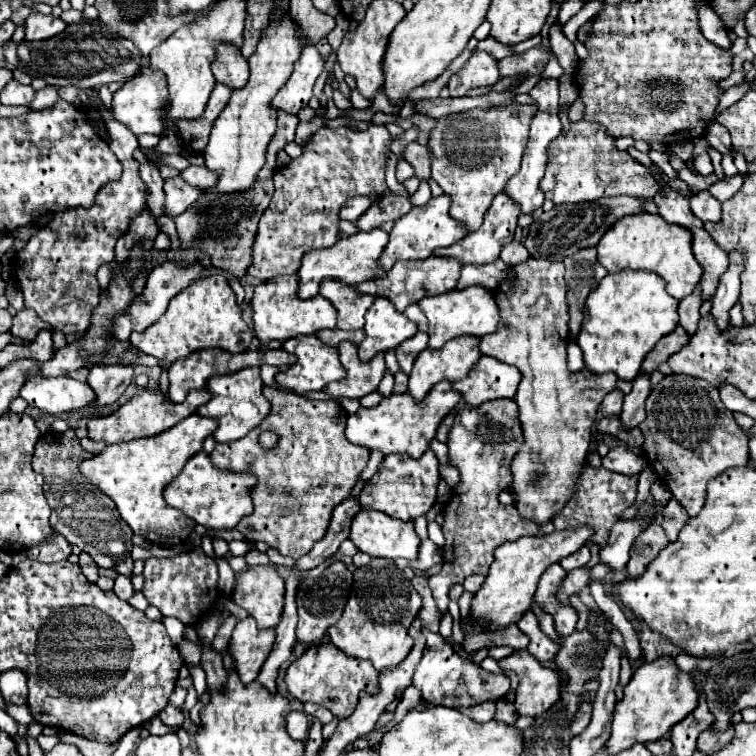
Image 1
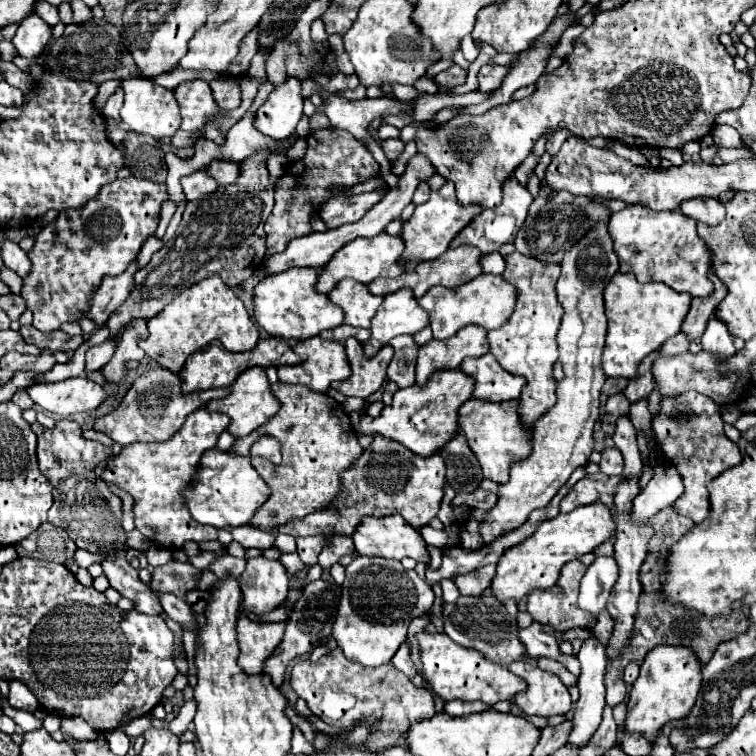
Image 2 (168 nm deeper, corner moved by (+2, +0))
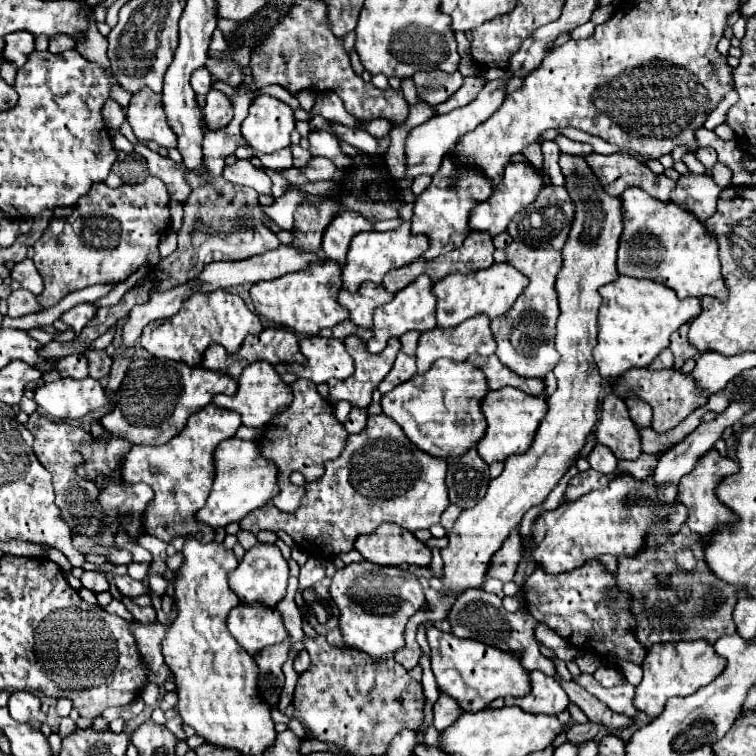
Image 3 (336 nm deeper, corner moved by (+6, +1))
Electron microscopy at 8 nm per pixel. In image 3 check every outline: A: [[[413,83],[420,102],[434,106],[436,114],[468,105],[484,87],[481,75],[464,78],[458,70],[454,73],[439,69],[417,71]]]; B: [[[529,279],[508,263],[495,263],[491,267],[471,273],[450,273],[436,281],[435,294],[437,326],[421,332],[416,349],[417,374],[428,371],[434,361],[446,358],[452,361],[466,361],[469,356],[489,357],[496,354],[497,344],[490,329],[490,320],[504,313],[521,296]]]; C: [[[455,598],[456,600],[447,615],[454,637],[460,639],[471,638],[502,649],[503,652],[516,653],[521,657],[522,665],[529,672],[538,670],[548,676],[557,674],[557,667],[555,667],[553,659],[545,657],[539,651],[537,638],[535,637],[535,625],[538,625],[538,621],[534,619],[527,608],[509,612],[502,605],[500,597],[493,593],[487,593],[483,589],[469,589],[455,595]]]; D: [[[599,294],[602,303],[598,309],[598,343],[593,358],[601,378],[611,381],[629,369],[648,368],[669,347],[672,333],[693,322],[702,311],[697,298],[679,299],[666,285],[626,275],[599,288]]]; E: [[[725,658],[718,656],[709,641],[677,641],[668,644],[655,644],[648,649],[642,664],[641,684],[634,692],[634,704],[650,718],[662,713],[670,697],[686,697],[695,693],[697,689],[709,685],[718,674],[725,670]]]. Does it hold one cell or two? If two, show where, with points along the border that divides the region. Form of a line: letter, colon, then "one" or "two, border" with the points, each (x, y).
A: two, border (464, 78), (460, 87), (447, 100), (440, 102), (435, 107)
B: two, border (490, 319), (480, 312), (452, 326), (437, 326)
C: one
D: one
E: one

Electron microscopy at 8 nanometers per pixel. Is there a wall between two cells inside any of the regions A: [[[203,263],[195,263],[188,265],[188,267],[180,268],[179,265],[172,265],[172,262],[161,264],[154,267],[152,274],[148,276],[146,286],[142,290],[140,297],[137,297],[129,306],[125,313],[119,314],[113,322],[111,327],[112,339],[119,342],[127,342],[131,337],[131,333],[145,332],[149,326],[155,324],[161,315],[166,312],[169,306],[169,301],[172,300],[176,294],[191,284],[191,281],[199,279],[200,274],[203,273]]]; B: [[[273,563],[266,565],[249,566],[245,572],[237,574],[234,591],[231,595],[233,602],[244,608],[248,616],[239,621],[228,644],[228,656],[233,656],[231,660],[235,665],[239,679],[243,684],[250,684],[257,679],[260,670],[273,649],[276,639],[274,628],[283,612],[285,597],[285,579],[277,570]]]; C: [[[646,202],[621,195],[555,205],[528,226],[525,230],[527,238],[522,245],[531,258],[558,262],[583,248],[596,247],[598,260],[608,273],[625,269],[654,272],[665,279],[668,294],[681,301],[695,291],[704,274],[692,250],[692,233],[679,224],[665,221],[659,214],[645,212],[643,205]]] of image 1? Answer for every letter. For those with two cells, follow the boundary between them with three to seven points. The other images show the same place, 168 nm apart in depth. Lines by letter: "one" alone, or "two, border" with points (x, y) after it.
A: one
B: two, border (248, 616), (254, 620), (260, 629), (268, 627), (273, 629)
C: two, border (644, 211), (620, 217), (601, 236), (596, 246)

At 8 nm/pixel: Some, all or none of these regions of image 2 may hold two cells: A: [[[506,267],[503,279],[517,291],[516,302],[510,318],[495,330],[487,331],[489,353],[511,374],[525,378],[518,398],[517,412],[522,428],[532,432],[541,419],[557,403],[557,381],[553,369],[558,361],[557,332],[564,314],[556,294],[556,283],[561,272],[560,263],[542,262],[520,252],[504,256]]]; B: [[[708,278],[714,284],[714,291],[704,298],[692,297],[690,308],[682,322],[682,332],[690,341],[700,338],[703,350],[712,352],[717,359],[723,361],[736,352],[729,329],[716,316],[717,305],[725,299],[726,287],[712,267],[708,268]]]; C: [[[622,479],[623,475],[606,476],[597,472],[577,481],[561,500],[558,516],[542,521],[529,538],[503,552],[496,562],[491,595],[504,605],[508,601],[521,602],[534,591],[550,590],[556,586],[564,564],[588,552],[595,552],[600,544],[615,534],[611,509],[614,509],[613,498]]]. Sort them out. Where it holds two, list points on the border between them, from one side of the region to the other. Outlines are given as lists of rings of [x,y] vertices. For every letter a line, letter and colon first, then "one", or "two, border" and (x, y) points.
A: one
B: two, border (715, 311), (708, 318), (700, 337)
C: two, border (610, 509), (603, 503), (596, 501), (592, 504), (580, 505), (568, 512), (560, 513)

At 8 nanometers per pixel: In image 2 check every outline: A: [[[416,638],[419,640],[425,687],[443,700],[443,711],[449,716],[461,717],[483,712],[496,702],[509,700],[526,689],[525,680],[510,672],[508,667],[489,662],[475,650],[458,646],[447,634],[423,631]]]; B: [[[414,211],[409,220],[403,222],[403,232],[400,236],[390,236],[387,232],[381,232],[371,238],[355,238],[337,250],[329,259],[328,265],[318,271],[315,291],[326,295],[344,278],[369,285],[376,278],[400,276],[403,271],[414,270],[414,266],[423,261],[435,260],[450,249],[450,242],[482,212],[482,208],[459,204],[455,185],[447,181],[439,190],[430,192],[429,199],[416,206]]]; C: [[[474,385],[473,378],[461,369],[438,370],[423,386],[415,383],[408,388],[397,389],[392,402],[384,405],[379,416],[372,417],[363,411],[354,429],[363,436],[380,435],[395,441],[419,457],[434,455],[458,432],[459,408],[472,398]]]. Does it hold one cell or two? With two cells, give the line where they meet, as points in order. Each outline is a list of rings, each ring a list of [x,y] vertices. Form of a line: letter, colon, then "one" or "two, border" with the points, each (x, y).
A: two, border (445, 703), (453, 699), (462, 701), (479, 700), (488, 706)
B: two, border (400, 236), (403, 248), (397, 263), (404, 270)
C: one

